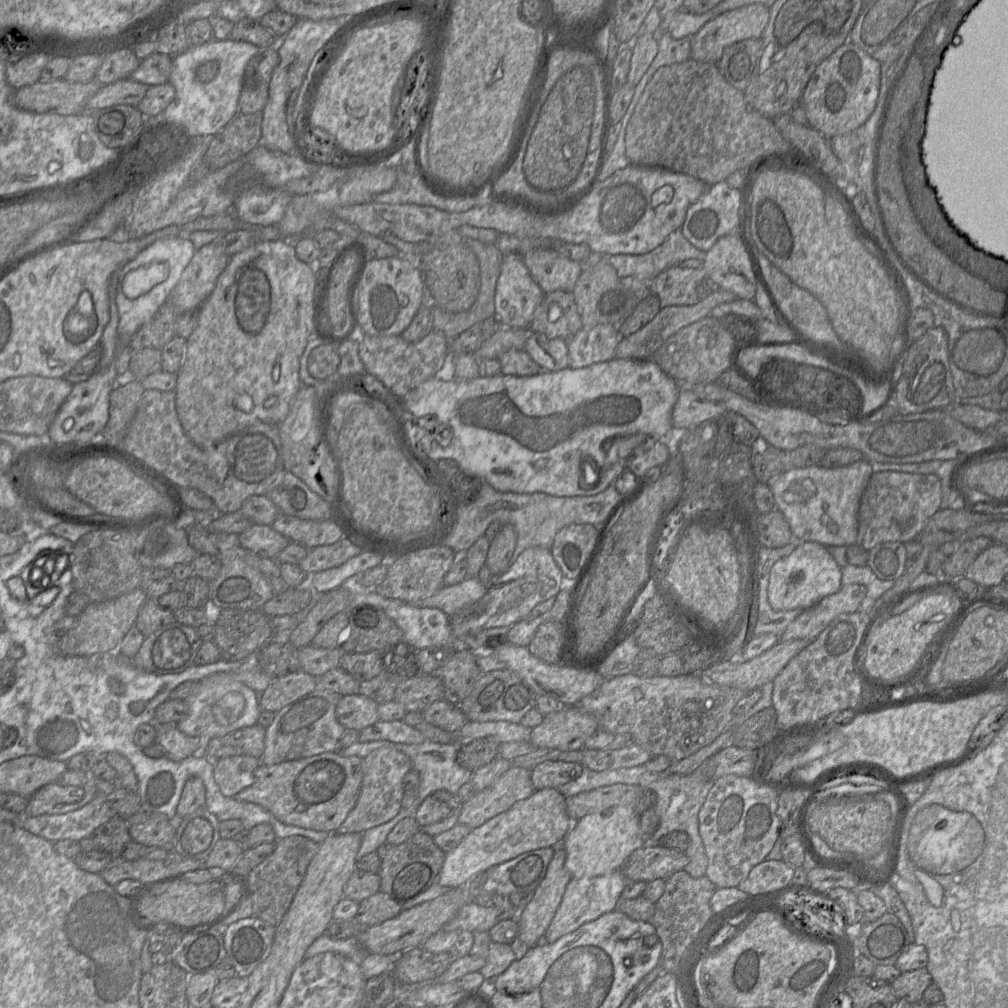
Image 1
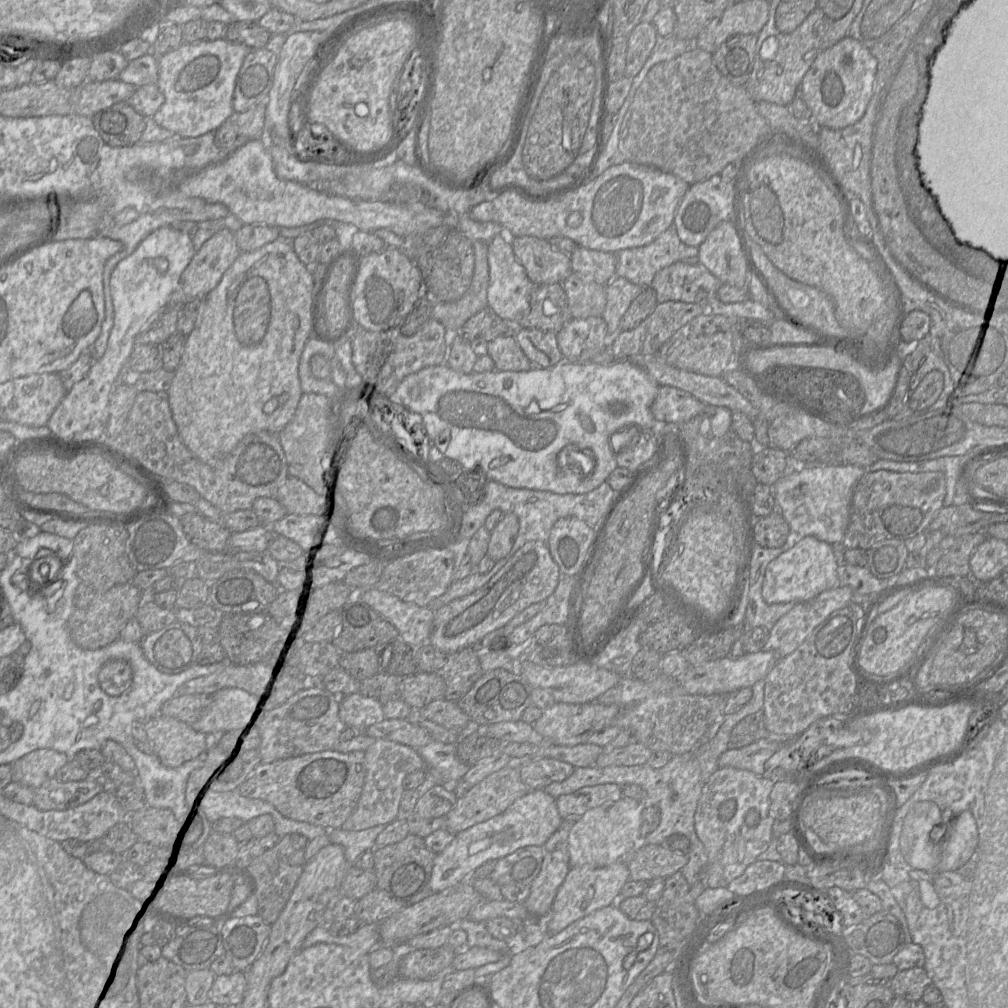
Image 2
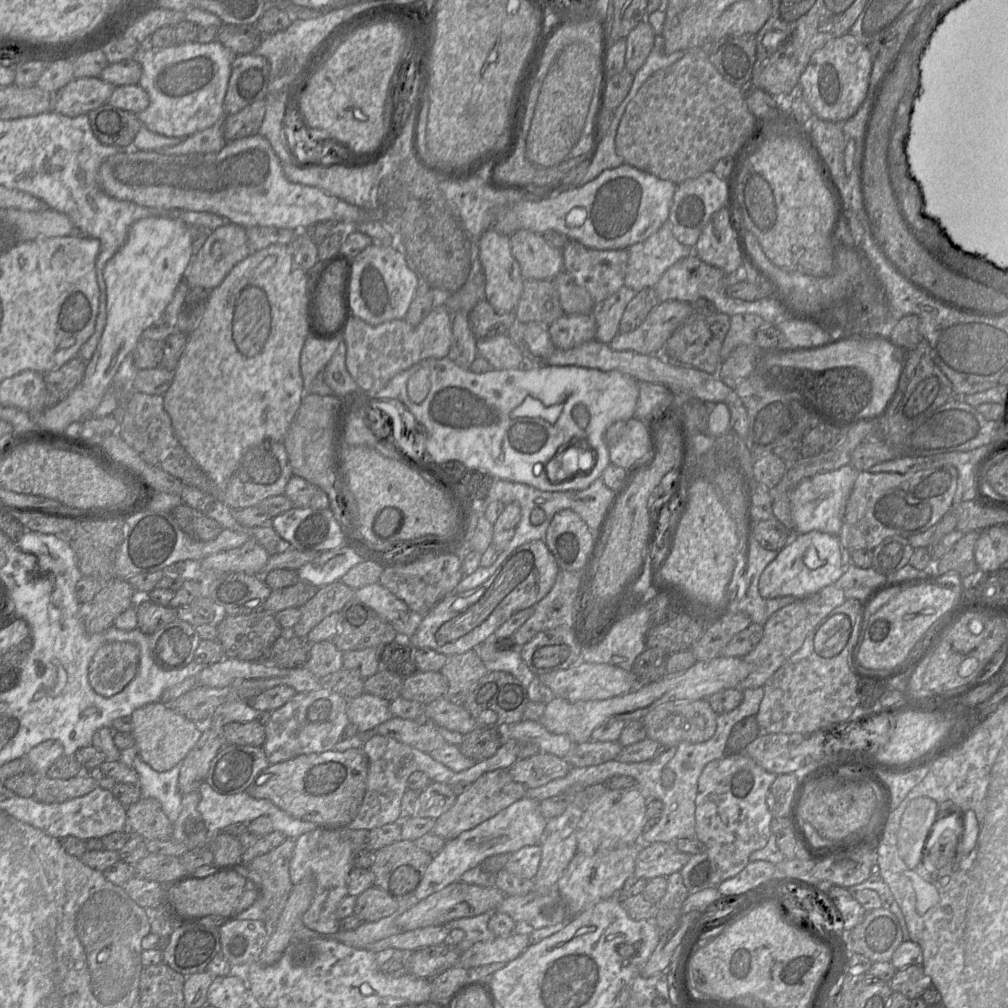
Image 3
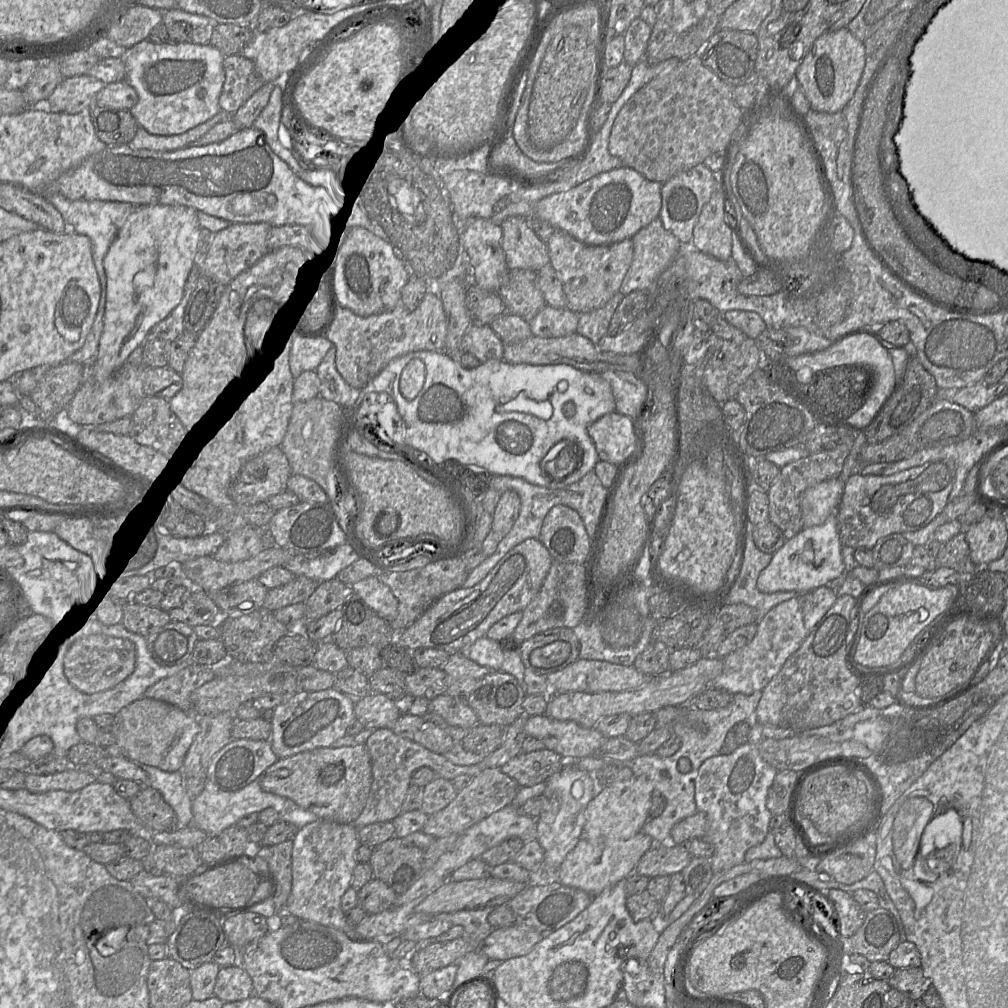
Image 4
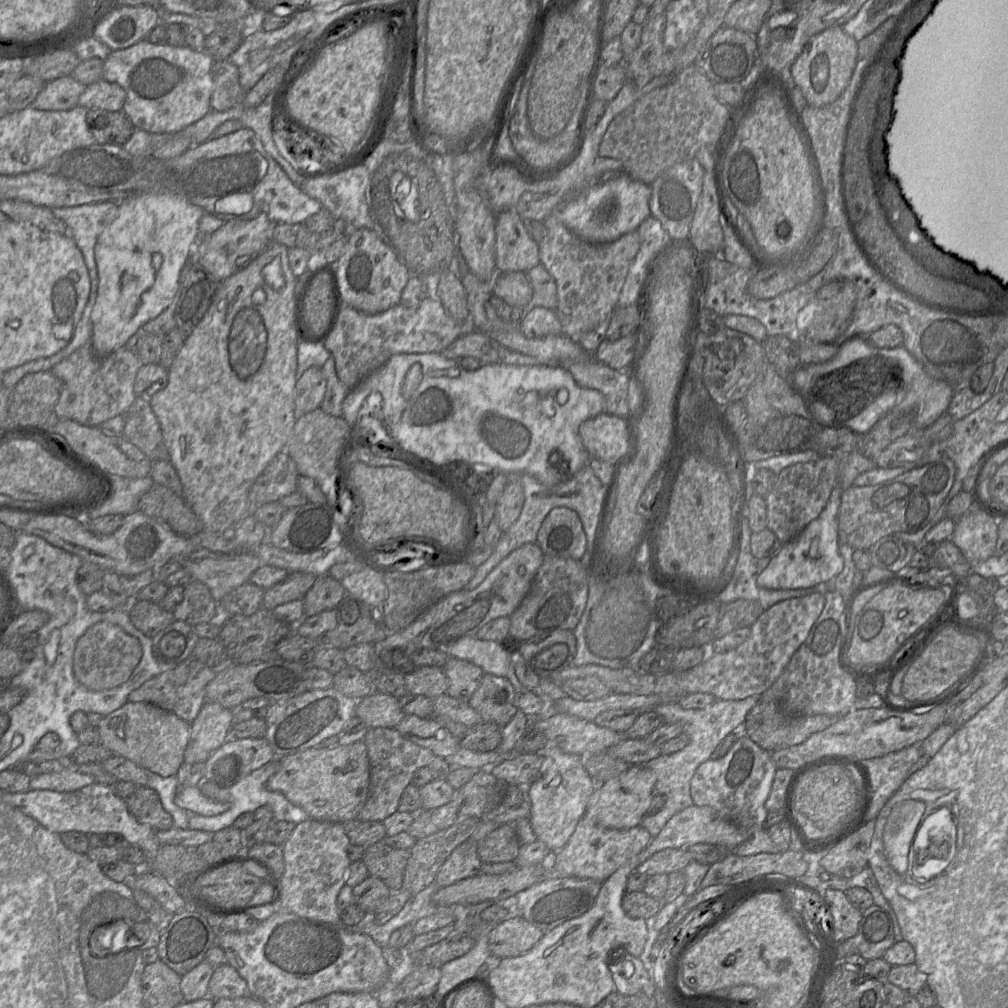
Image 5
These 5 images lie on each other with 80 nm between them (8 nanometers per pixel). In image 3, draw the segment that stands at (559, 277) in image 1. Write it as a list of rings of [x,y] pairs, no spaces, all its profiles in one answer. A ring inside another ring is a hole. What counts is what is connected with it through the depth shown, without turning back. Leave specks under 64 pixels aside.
[[[519,229],[509,238],[524,279],[552,280],[563,270],[561,250],[547,243],[541,234]]]

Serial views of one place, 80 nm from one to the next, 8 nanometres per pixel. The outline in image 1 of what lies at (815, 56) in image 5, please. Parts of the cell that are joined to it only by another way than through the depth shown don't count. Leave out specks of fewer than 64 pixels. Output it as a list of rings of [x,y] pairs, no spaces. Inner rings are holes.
[[[848,40],[817,66],[807,83],[800,103],[805,108],[808,124],[826,138],[857,129],[875,110],[880,78],[879,61]]]

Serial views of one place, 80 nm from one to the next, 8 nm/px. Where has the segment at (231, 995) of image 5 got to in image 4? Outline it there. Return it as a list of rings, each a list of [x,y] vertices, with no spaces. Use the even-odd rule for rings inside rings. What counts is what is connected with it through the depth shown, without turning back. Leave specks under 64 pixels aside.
[[[241,965],[219,969],[214,985],[214,996],[223,1003],[244,1000],[253,994],[252,980]]]

